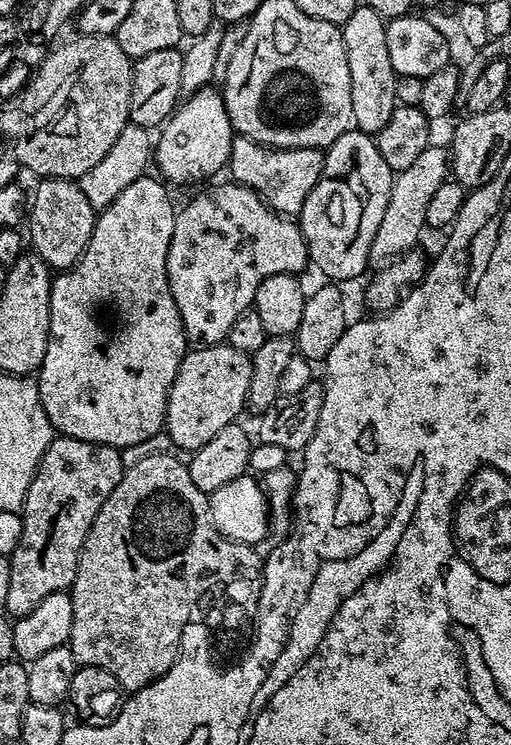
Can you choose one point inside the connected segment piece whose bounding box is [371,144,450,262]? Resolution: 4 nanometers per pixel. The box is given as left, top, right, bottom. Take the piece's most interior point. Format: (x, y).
(413, 189)

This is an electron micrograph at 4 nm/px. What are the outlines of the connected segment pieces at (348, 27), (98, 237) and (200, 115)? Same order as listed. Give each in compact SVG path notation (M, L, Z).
M358 6L354 14L342 25L346 42L346 58L350 62L350 94L352 119L359 131L375 134L390 122L390 114L398 106L396 99L397 74L390 66L390 53L386 50L386 20L367 6Z
M148 174L141 176L110 201L107 205L108 209L97 215L92 237L75 267L69 271L61 271L53 279L52 293L50 294L48 349L38 369L40 401L46 410L48 421L59 435L69 436L91 444L105 444L121 450L132 448L135 444L144 444L151 436L156 436L159 432L161 435L162 429L165 427L164 415L168 409L168 392L172 389L172 383L178 374L178 366L184 361L186 351L182 318L178 314L178 306L168 289L168 275L166 274L166 258L170 250L170 238L174 234L177 209L172 208L172 200L168 197L167 190L163 188L165 185L159 179L156 179L157 181L151 180L150 176Z
M205 86L191 93L159 132L160 141L157 139L154 144L154 168L156 164L157 170L161 172L159 175L165 181L192 184L195 180L204 180L207 176L214 175L216 170L224 170L229 163L234 129L223 95L217 89L215 92L212 86Z

